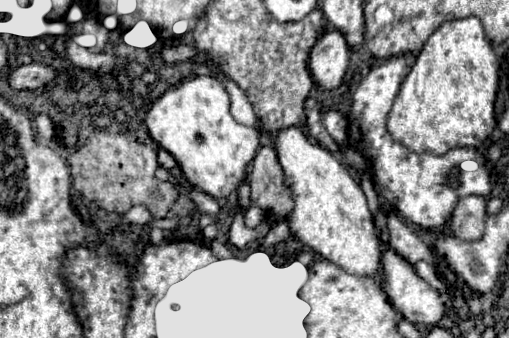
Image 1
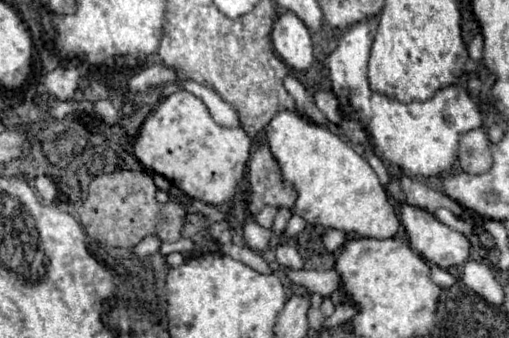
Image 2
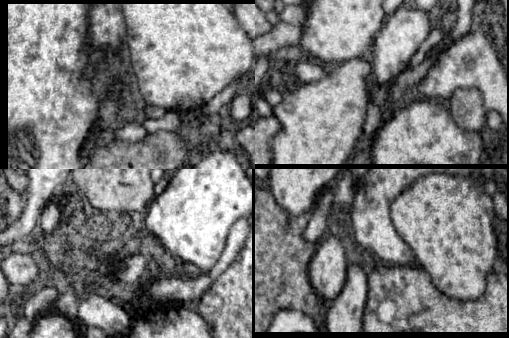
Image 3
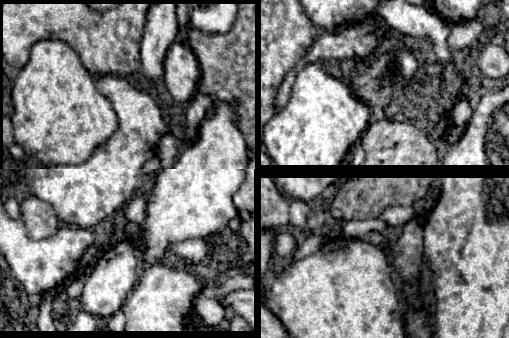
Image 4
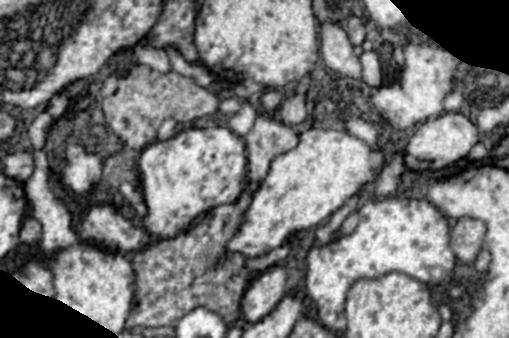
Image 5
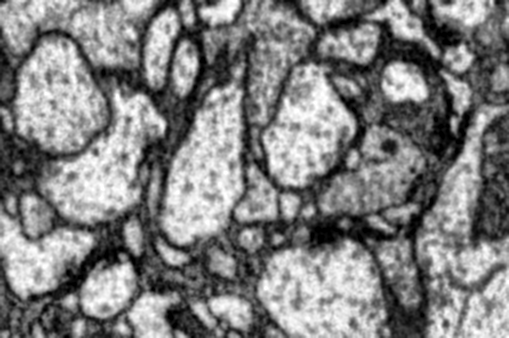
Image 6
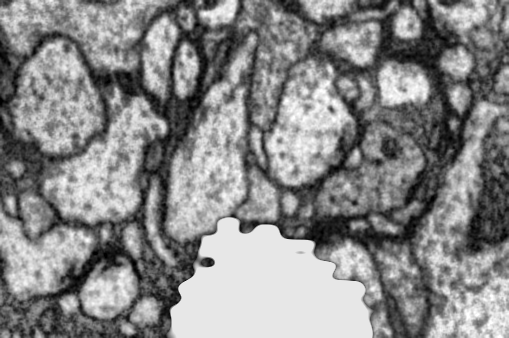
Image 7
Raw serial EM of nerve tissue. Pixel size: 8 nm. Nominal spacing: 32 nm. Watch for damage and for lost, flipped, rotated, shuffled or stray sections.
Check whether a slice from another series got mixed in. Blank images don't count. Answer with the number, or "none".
none

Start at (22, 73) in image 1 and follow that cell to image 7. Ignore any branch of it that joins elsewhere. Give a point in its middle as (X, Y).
(504, 80)

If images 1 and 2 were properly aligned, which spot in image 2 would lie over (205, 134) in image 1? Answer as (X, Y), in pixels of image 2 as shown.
(194, 147)

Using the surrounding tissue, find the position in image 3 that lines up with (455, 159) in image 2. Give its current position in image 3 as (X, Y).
(446, 108)

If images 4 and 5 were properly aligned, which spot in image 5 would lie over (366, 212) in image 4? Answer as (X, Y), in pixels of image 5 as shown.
(183, 84)

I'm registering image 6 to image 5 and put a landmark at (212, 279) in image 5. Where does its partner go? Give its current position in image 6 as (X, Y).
(236, 52)

